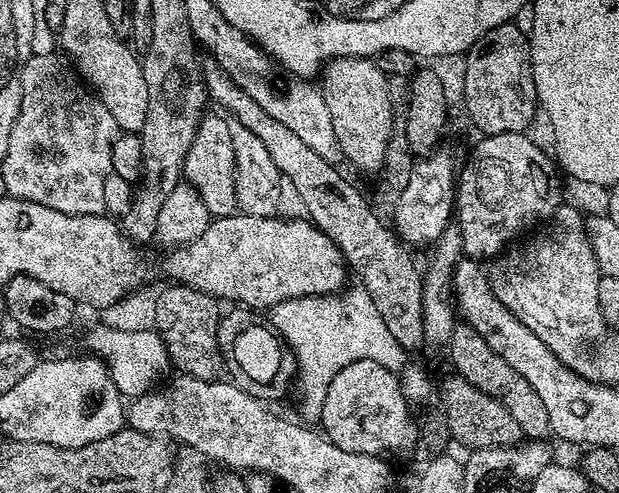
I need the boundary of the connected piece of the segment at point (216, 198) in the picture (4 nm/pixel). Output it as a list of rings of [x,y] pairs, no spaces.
[[[205,115],[199,121],[196,139],[183,159],[182,174],[185,181],[200,195],[205,211],[213,217],[231,216],[236,207],[236,159],[229,121],[225,117]]]

